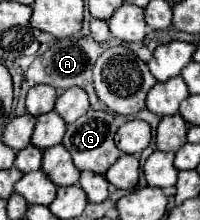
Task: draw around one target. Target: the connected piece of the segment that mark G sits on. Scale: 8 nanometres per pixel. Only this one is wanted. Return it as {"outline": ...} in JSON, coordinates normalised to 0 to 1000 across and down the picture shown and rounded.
{"outline":[[[450,495],[440,514],[420,514],[400,541],[380,541],[370,559],[350,559],[330,577],[330,614],[310,659],[350,686],[370,750],[420,777],[470,777],[520,795],[540,777],[540,759],[560,759],[580,741],[580,723],[610,705],[590,686],[590,668],[570,659],[570,605],[580,605],[580,559],[570,559],[570,514],[550,505],[470,505]]]}

